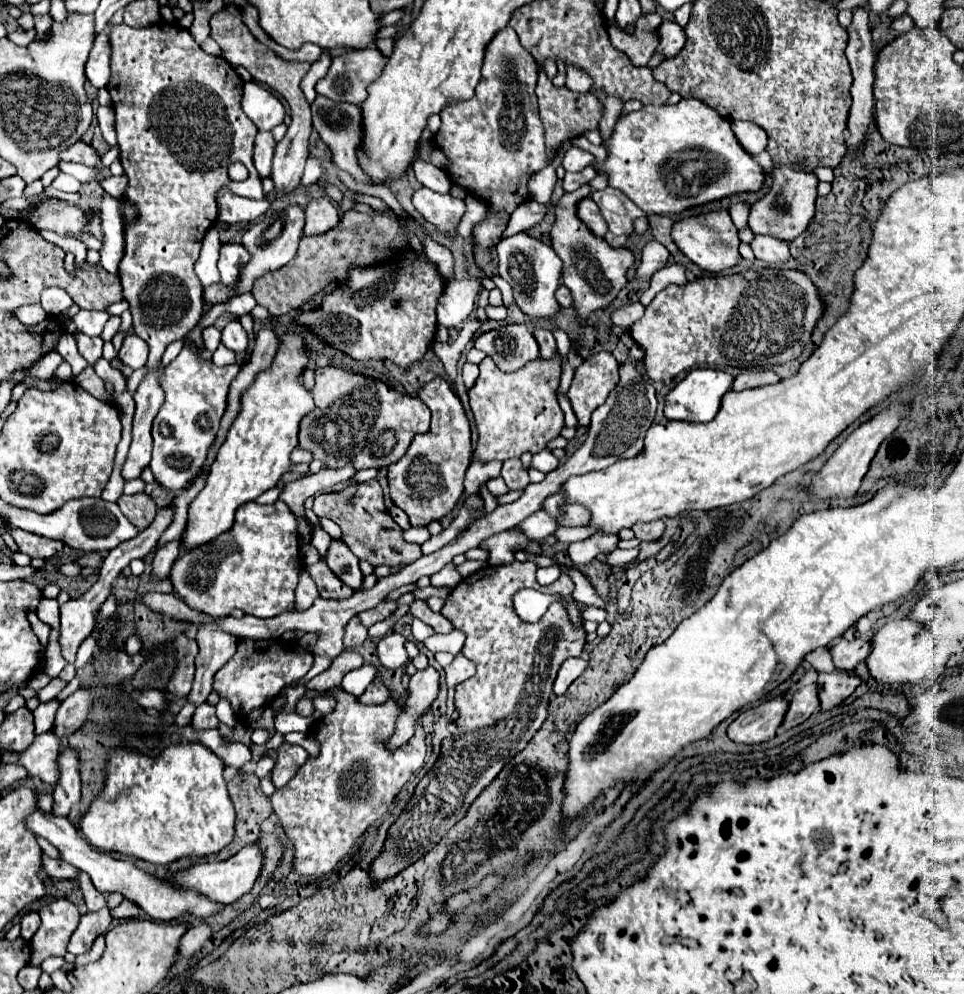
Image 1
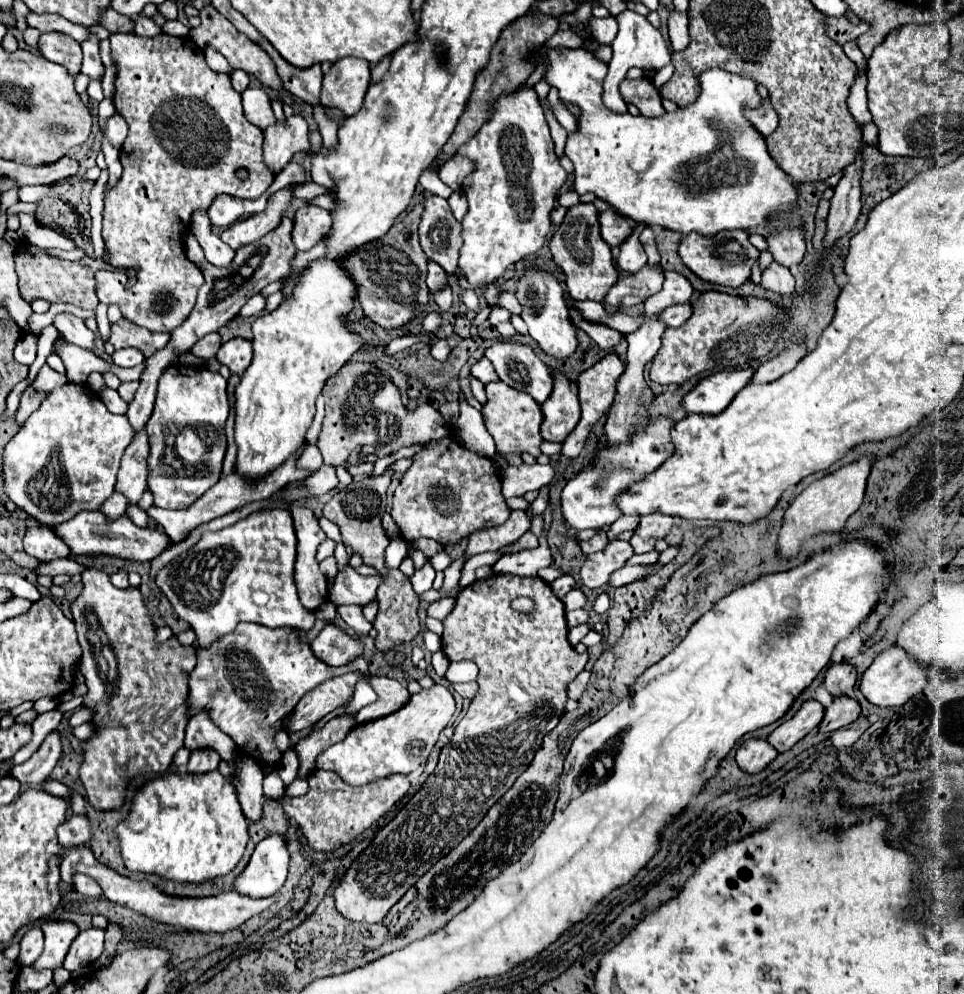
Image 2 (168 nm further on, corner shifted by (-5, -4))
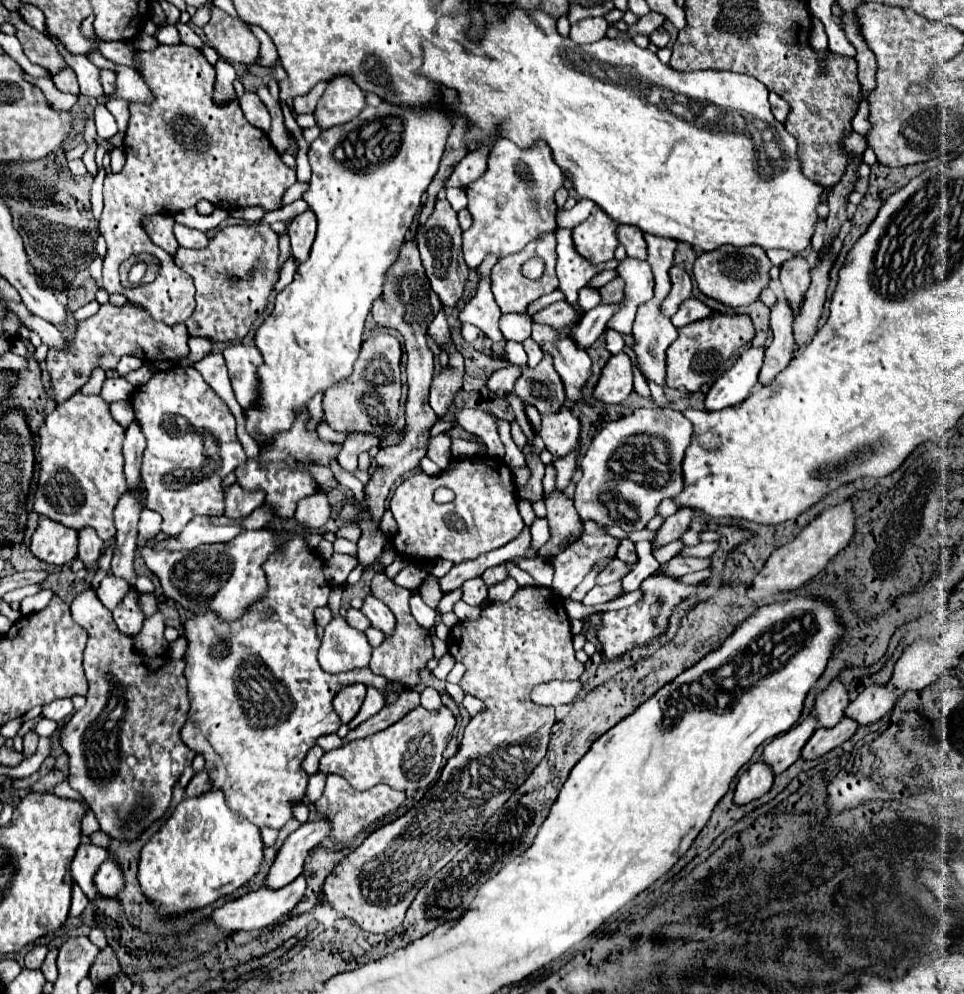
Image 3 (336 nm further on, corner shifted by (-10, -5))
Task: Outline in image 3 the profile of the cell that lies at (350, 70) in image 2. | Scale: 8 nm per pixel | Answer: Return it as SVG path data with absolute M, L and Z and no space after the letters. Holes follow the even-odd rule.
M337 76L327 82L327 90L317 102L315 118L321 130L345 124L367 106L365 92L357 84L353 84L353 78L349 76Z

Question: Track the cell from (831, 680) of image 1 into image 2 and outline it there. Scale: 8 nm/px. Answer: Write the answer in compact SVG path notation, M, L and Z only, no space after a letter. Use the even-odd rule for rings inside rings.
M836 697L834 703L826 709L822 723L818 725L820 733L832 733L854 723L860 717L860 705L850 697Z

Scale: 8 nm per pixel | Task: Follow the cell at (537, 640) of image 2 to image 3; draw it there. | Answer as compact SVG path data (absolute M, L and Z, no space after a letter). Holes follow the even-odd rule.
M545 586L519 588L509 602L487 602L481 606L481 616L477 620L463 620L451 628L447 638L449 654L467 668L459 686L467 694L481 698L485 710L469 720L459 752L447 760L439 780L425 792L425 796L407 814L375 830L329 874L323 886L323 898L329 900L337 912L367 932L385 934L397 928L423 884L451 862L453 856L483 830L489 816L527 780L543 760L551 740L551 726L555 724L555 708L535 704L531 700L533 688L547 680L579 680L585 670L575 658L571 638L571 624L563 606L563 596Z

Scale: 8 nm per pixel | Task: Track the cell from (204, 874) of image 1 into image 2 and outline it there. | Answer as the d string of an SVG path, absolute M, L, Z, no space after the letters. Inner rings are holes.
M272 835L260 841L254 849L250 865L236 879L234 889L248 897L270 897L276 893L288 875L290 855L284 835Z

